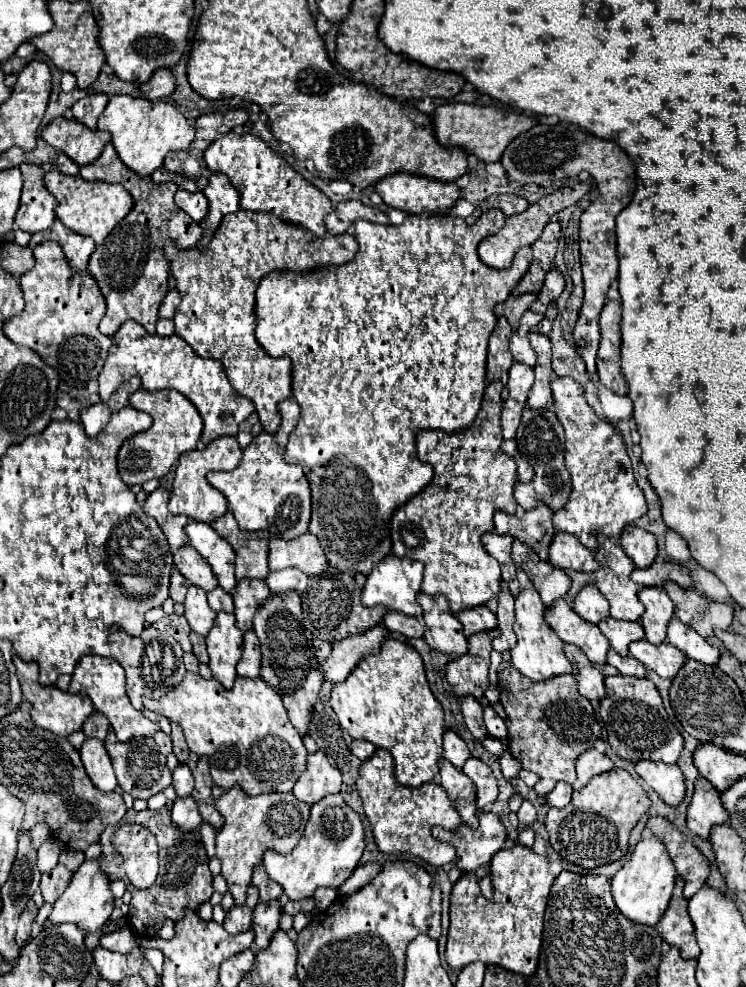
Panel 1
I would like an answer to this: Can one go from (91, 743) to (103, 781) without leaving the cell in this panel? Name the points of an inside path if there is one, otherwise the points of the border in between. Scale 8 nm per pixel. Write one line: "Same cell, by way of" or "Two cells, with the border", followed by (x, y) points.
Same cell, by way of (96, 757)

